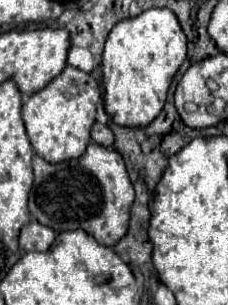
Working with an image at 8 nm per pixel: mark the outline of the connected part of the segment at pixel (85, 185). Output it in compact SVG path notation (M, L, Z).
M90 141L86 153L78 159L48 163L34 155L32 167L34 185L30 191L28 207L42 225L50 225L56 233L84 229L106 247L112 247L120 237L124 237L128 229L130 205L134 201L134 189L118 151Z

